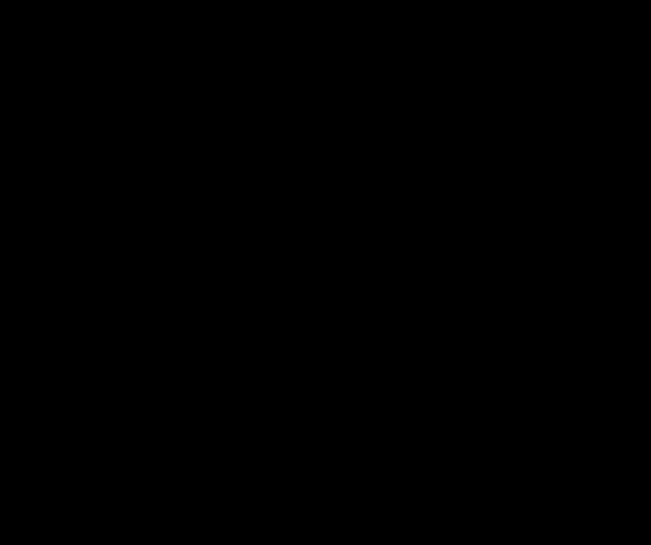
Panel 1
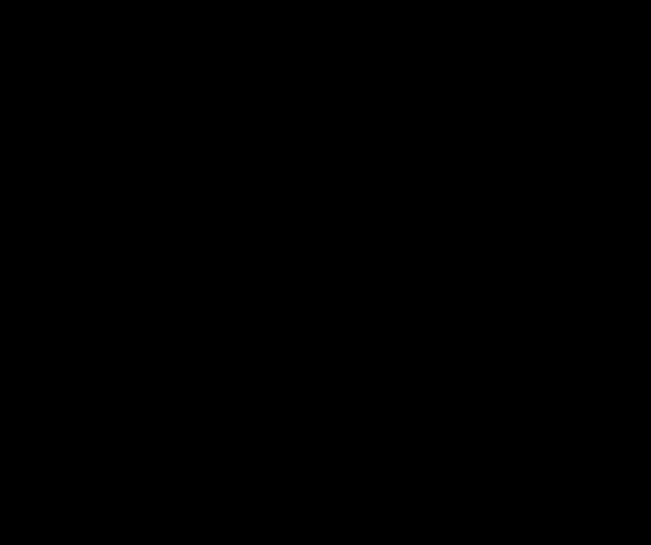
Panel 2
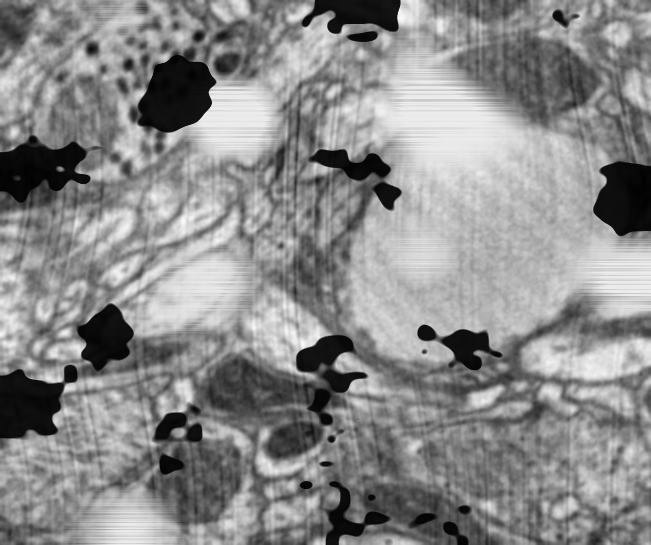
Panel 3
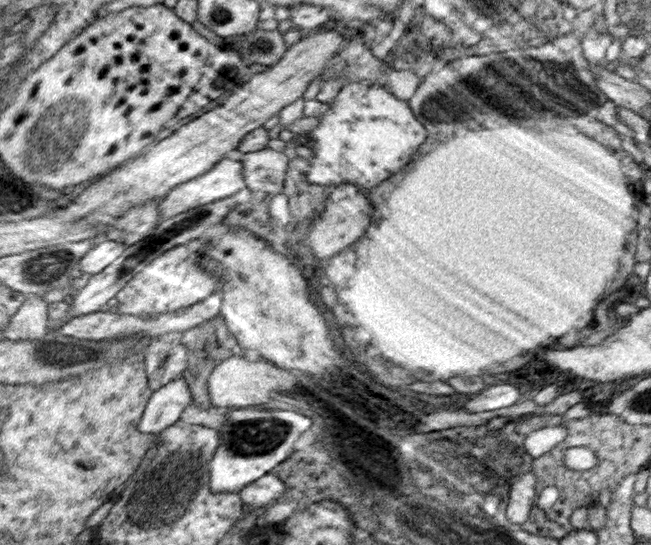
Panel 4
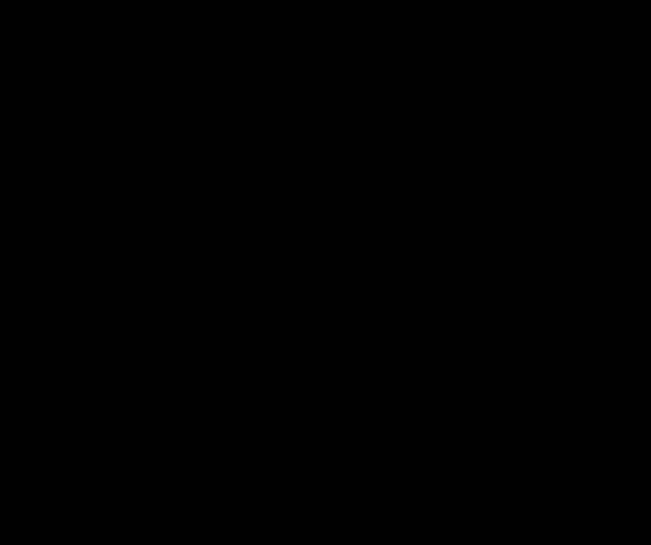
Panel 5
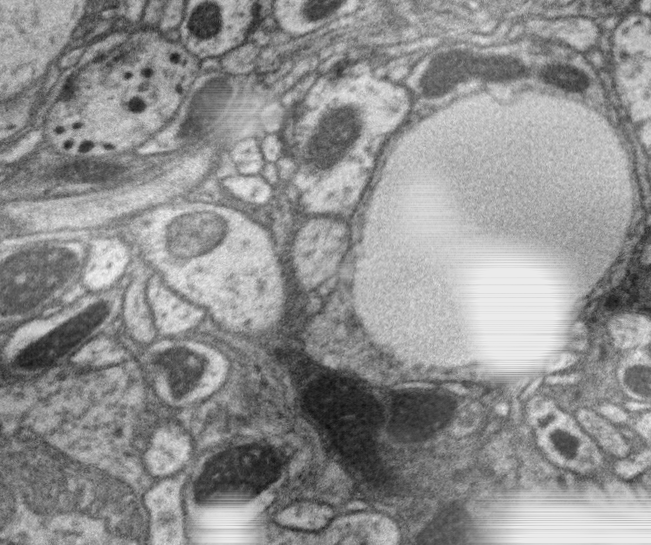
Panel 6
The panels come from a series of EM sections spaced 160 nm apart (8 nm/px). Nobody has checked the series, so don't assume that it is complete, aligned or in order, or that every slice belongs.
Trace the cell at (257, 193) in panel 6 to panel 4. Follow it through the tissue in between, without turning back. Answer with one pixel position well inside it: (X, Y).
(224, 180)

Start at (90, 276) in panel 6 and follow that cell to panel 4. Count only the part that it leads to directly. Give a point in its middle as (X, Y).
(103, 256)

